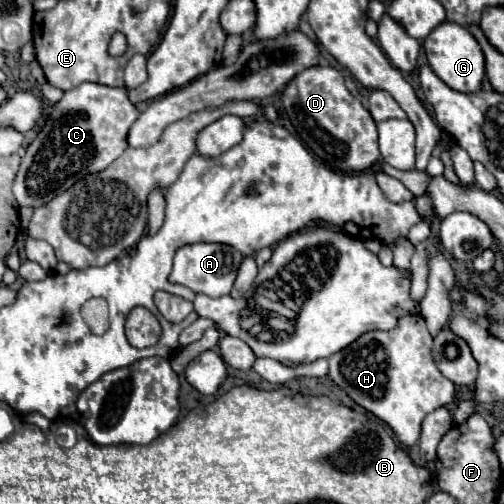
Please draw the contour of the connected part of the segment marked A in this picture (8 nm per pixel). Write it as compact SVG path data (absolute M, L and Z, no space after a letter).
M190 244L182 246L174 256L174 270L170 274L170 282L184 284L194 292L202 292L206 296L224 296L230 294L232 284L236 280L238 266L242 262L242 254L226 244Z

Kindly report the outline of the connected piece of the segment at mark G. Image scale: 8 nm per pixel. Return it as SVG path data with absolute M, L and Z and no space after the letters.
M444 22L432 30L432 34L424 40L424 50L428 56L430 68L452 88L458 92L476 92L482 88L484 80L484 52L476 38L464 26L456 26L454 22Z

